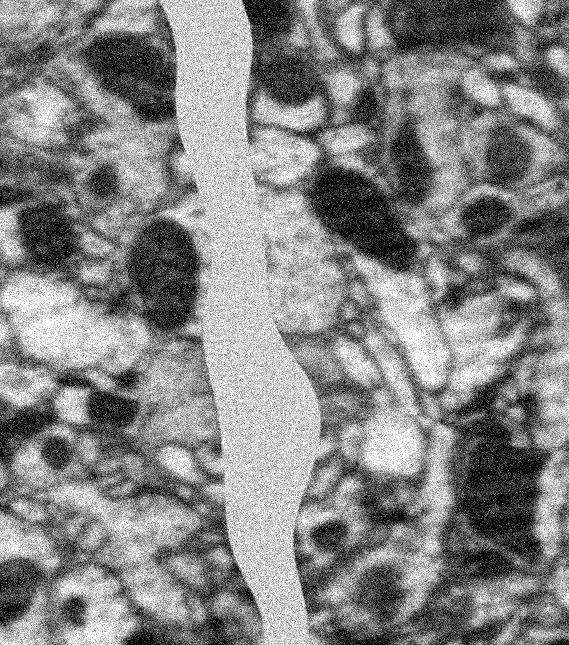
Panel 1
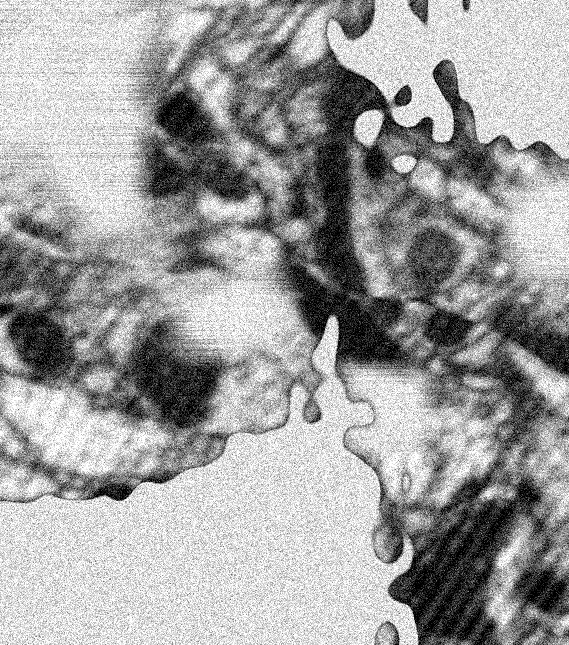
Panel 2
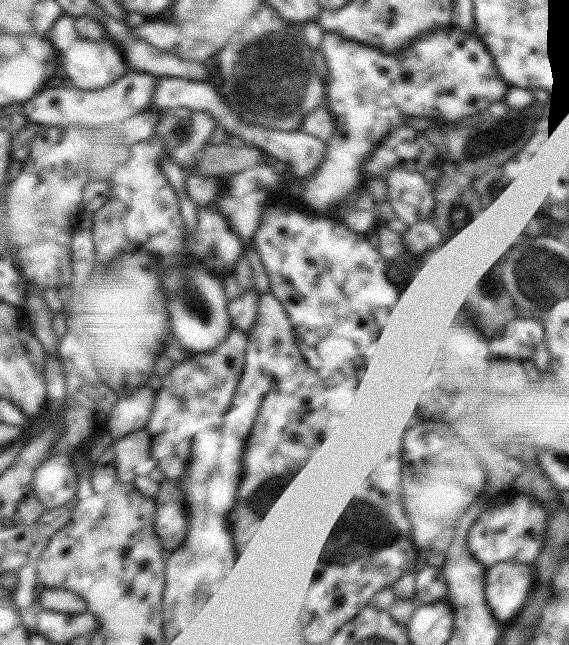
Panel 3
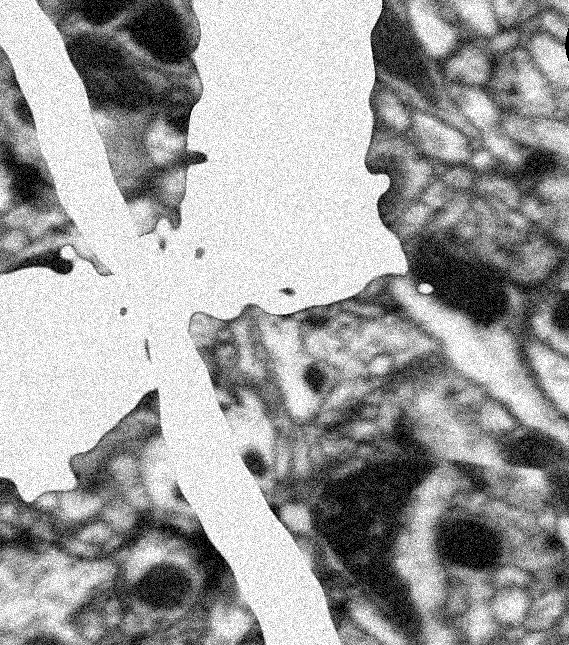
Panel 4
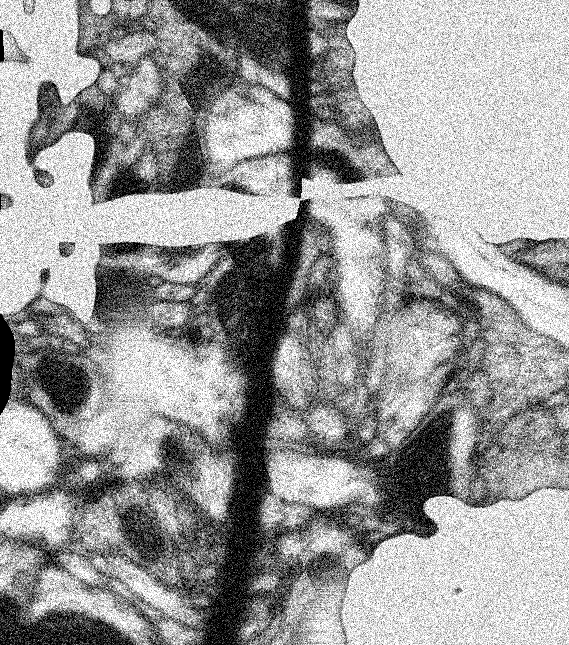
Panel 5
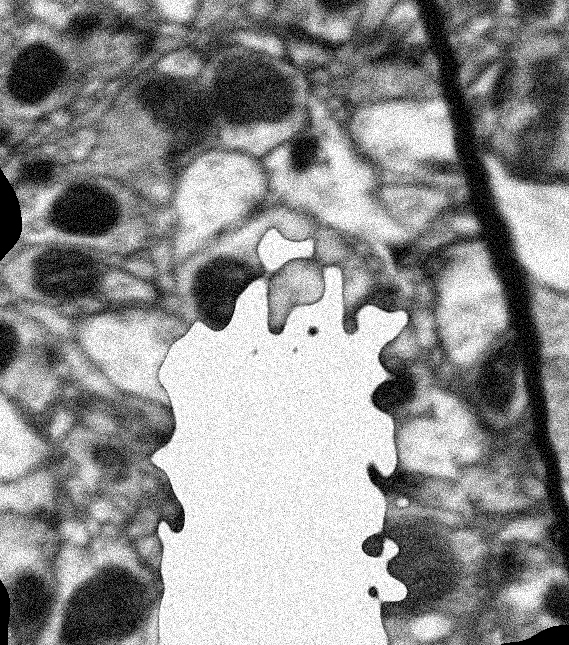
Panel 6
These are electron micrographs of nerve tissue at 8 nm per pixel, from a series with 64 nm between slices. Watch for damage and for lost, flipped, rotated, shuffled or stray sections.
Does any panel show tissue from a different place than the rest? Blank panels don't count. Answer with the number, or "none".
3

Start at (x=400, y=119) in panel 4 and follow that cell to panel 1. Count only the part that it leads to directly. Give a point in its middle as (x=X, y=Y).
(x=484, y=88)

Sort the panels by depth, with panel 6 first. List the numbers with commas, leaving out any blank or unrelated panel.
6, 5, 1, 2, 4

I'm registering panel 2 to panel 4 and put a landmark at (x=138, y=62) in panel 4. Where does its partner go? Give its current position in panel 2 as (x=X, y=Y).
(x=172, y=147)

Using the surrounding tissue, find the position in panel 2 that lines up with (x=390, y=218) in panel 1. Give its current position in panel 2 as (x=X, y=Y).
(x=373, y=329)

